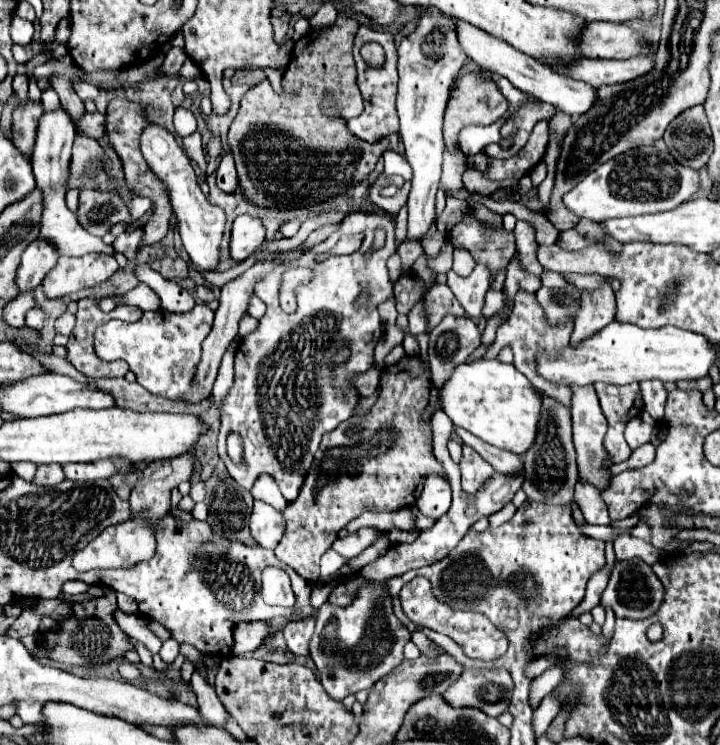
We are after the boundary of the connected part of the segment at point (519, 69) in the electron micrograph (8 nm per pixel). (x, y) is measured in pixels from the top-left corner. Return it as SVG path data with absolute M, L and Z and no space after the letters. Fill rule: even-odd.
M457 20L457 34L459 34L459 44L467 52L467 56L473 58L481 68L491 70L497 76L505 76L517 90L521 90L525 94L531 94L533 98L537 98L541 102L557 106L561 112L569 114L571 118L587 114L587 110L591 110L591 106L595 104L597 88L593 88L591 84L573 80L573 78L563 76L563 74L557 74L551 68L541 66L533 58L515 50L513 46L507 46L507 42L503 42L503 40L499 40L499 38L487 34L487 32L483 34L483 30L479 30L479 28L463 22L463 20Z

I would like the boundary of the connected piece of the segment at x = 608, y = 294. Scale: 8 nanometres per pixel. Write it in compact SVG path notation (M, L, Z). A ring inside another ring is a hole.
M605 282L597 290L581 290L581 302L575 314L575 330L571 334L571 342L577 346L581 340L593 336L613 320L615 320L615 292L611 284Z

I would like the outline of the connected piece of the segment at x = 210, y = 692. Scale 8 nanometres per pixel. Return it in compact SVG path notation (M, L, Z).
M197 670L191 676L191 688L197 694L197 702L199 702L199 712L201 716L211 724L211 726L223 726L225 718L227 718L227 710L225 706L219 702L215 688L205 680L203 674L199 674Z

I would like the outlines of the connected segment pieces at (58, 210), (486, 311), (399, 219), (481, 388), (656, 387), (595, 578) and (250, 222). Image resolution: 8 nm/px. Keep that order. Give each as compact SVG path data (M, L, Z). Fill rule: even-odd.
M57 108L53 112L45 112L39 118L37 142L35 142L35 148L33 148L33 154L31 154L31 164L33 164L33 172L35 172L35 178L37 178L37 188L43 194L43 214L41 214L39 238L51 242L51 246L55 246L59 256L83 256L83 254L89 254L89 252L99 252L99 254L113 256L115 254L113 246L107 246L101 238L91 236L77 222L75 214L65 204L65 190L67 190L67 178L69 178L73 138L75 138L75 124L71 122L71 116L63 108Z
M489 288L487 294L485 294L485 304L483 304L481 314L483 314L485 318L491 318L491 314L499 312L501 308L503 308L503 294L497 292L497 290L493 290L493 288Z
M407 204L401 208L396 217L395 239L396 245L400 245L406 239L407 234Z
M475 360L471 364L459 364L447 380L443 388L443 410L455 426L469 430L491 446L523 456L525 450L531 448L531 442L535 442L541 398L513 364Z
M647 380L647 382L641 382L639 386L641 386L643 410L647 414L651 414L651 418L661 422L659 418L663 418L663 408L665 408L665 400L667 400L667 390L663 388L663 382Z
M604 566L590 578L587 583L585 597L571 612L573 618L578 618L585 611L589 612L595 606L599 605L602 593L608 584L609 575L610 569Z
M237 216L231 234L231 256L237 262L249 258L265 242L265 226L259 218Z

